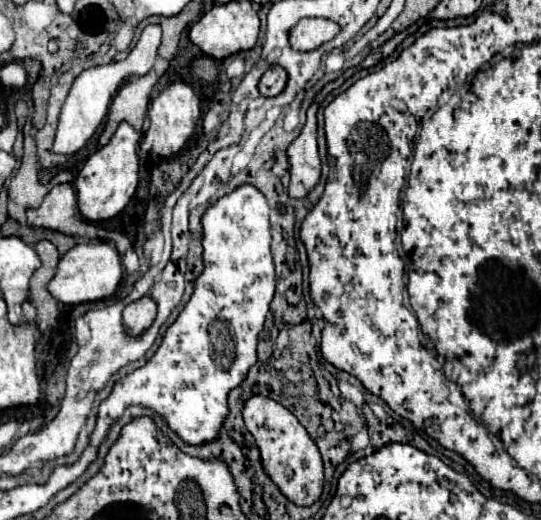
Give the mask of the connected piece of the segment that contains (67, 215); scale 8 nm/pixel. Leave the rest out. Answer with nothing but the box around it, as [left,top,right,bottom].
[26,183,132,255]

